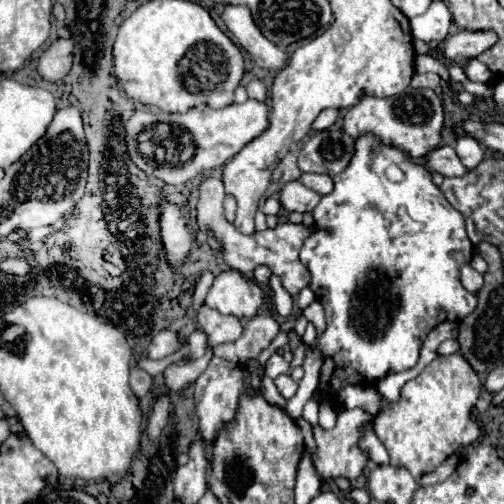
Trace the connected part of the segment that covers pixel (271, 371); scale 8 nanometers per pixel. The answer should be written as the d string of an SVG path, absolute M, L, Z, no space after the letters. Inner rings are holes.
M272 354L272 358L270 358L268 364L266 364L264 374L266 374L268 378L276 378L276 376L286 374L286 372L288 372L288 362L286 362L280 354Z

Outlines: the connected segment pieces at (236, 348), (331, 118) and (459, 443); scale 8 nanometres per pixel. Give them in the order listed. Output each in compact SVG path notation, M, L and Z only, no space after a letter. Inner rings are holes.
M254 316L244 328L244 334L236 342L214 348L214 354L230 362L242 364L246 360L256 358L278 332L280 332L280 326L272 316Z
M334 108L322 110L320 116L314 120L312 130L314 130L314 132L322 132L322 128L330 128L330 126L336 122L336 118L338 118L338 110L334 110Z
M462 354L452 356L436 356L414 380L406 382L402 388L402 396L394 404L386 404L382 412L374 420L374 430L382 444L390 454L390 466L406 468L414 478L432 472L438 464L442 464L448 456L456 454L464 446L470 446L480 436L480 426L472 416L472 408L480 396L482 384L478 374L470 368L468 360Z

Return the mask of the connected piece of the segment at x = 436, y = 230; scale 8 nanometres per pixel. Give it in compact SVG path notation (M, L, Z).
M370 132L356 138L354 150L354 160L334 176L334 190L322 196L314 208L318 232L300 250L300 262L312 276L308 286L326 312L326 330L316 336L322 368L312 398L318 404L330 402L330 396L336 398L348 384L376 384L388 374L416 366L428 328L438 322L462 322L478 304L476 294L470 294L460 282L460 268L470 262L474 246L466 236L462 214L434 186L432 174L406 152L382 144Z

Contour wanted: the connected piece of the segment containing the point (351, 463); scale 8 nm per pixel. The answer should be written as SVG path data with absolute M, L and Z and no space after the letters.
M354 408L354 410L342 410L338 414L338 422L332 430L322 430L320 426L314 428L316 452L312 454L312 464L322 482L332 482L336 478L356 480L362 474L362 468L366 466L368 458L360 452L358 438L360 438L360 426L370 420L372 420L372 416L368 412L364 412L362 408Z

